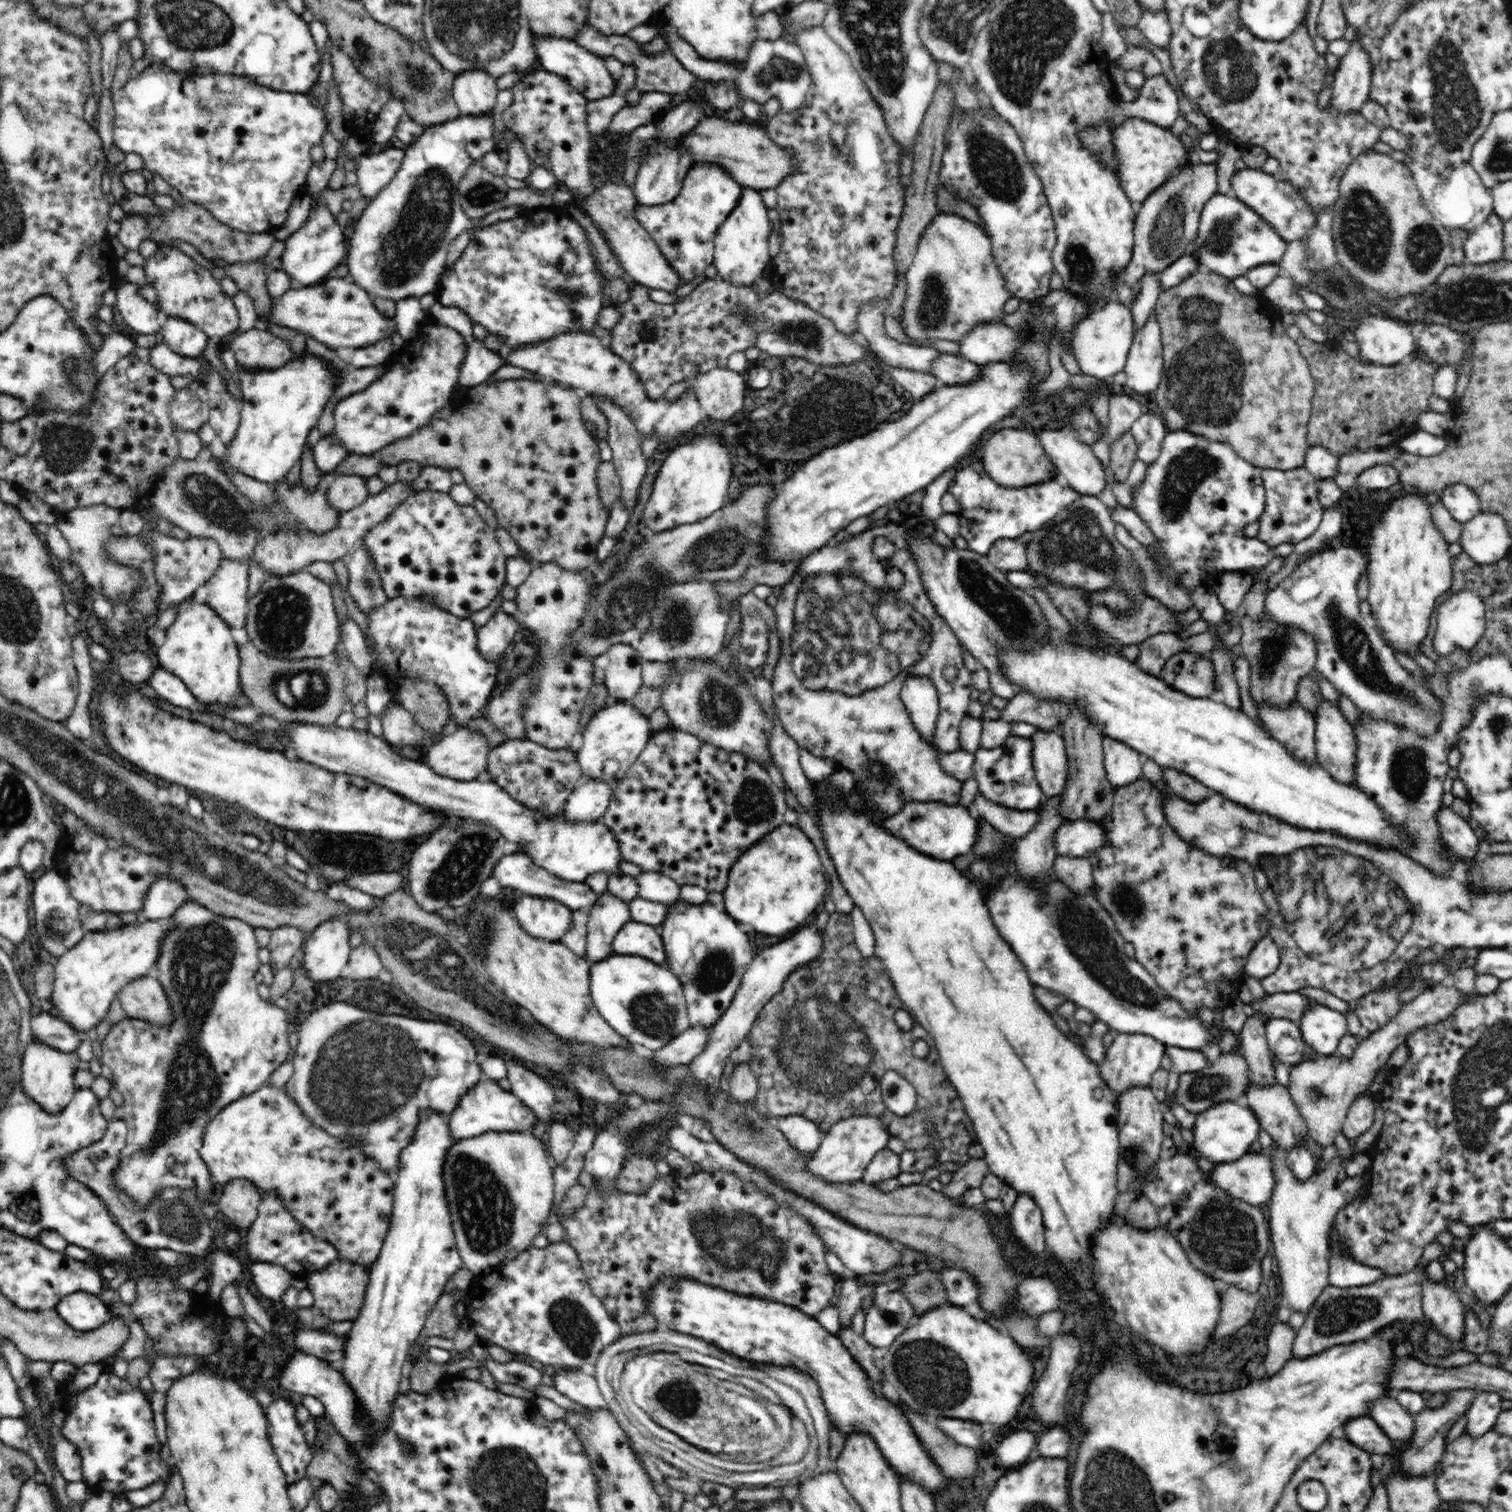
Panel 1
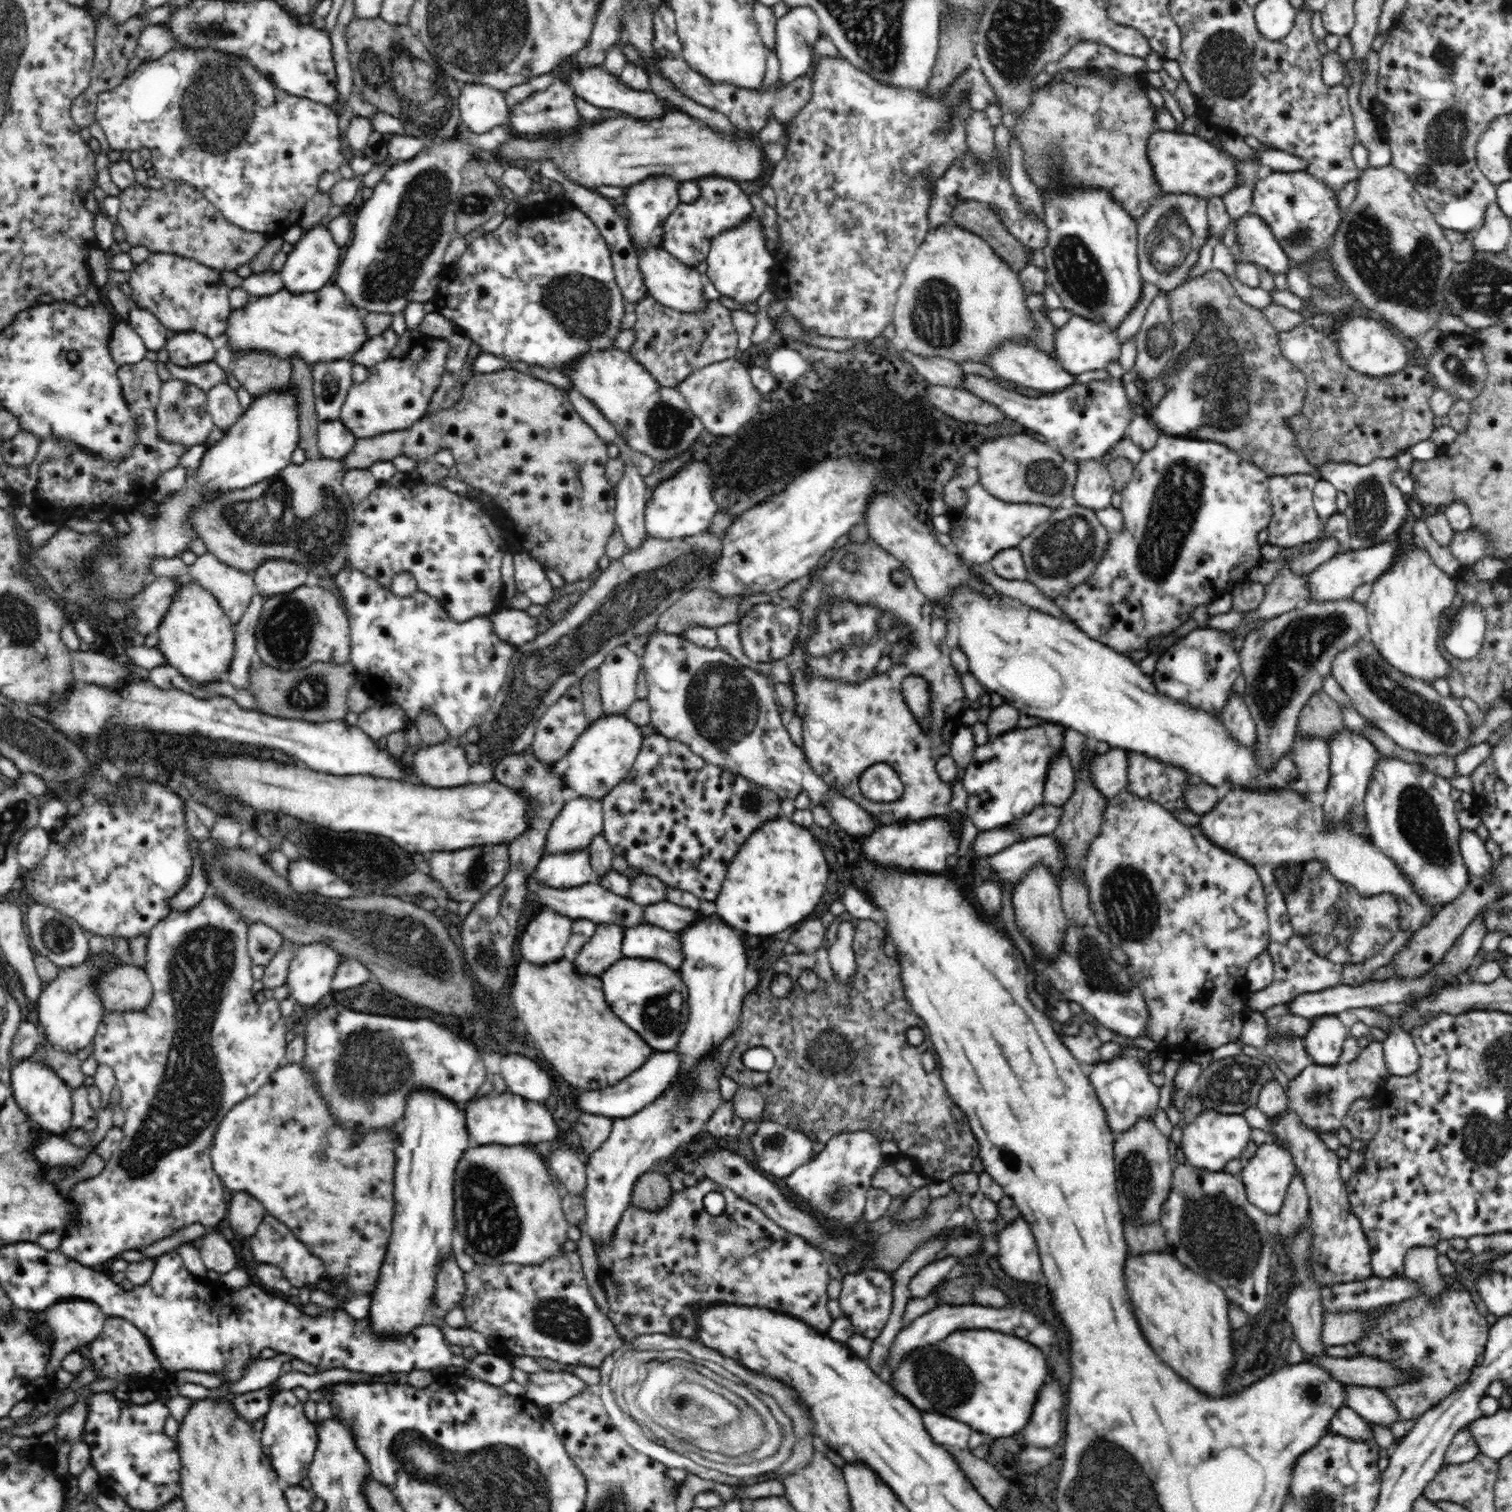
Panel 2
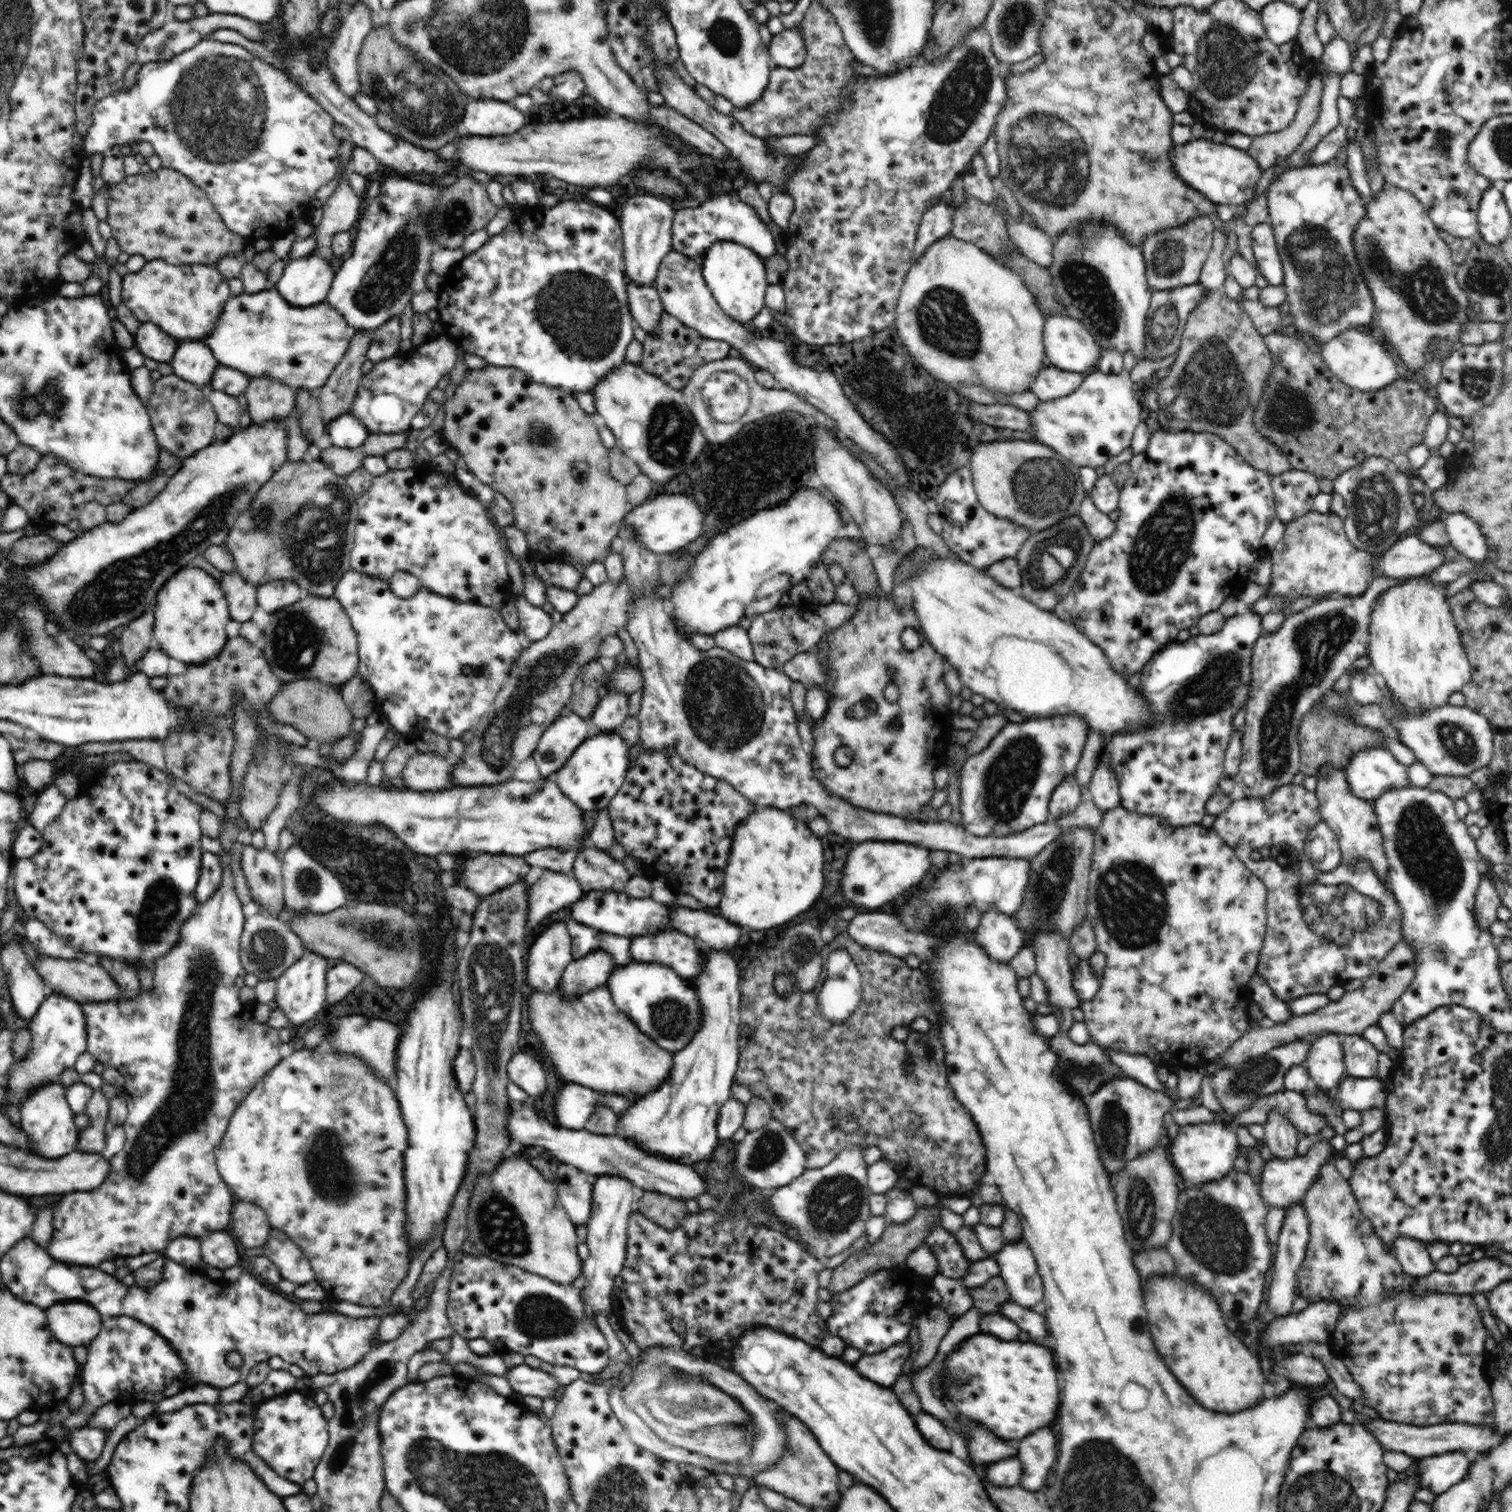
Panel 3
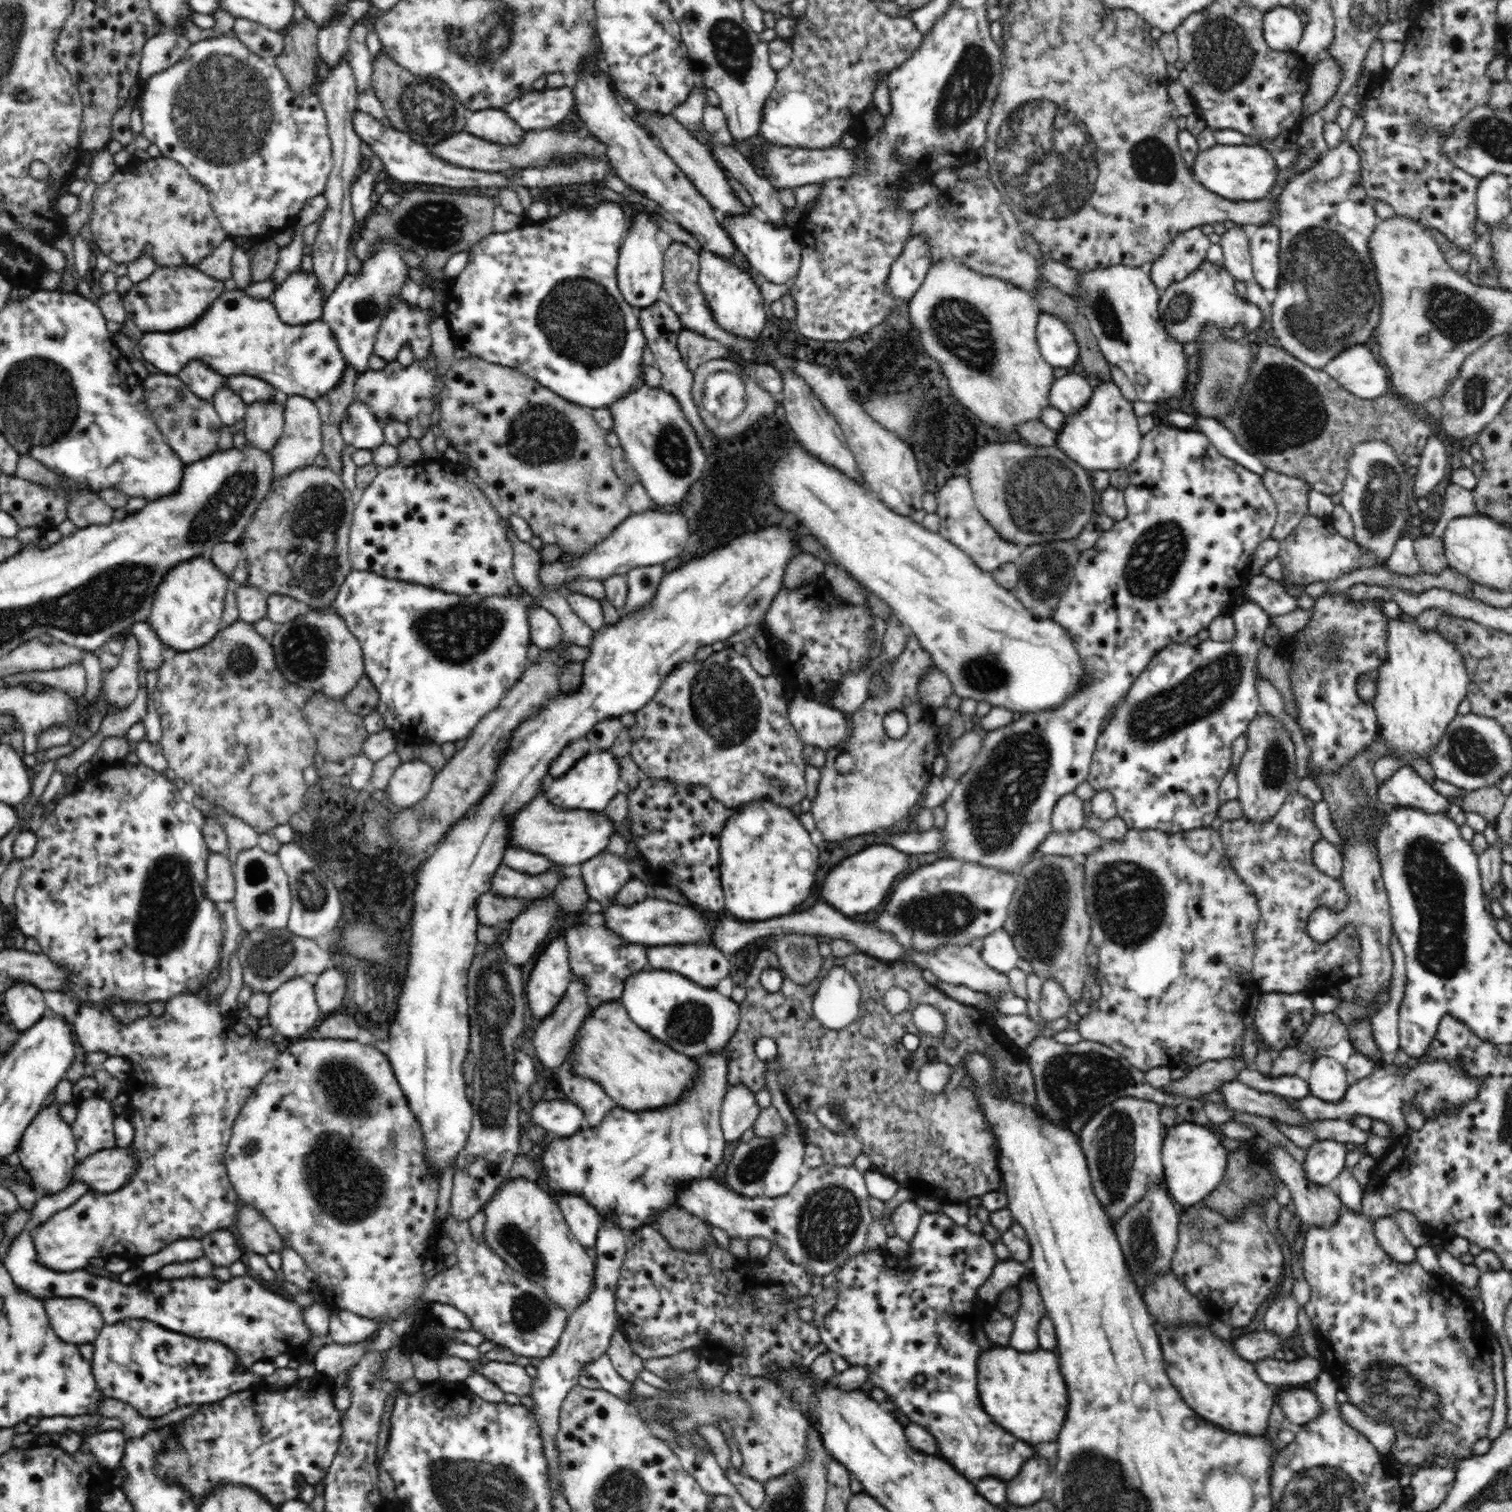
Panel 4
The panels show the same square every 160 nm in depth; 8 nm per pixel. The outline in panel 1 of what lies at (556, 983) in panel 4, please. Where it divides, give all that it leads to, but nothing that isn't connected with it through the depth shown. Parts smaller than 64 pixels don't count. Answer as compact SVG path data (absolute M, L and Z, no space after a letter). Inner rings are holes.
M523 894L512 911L526 935L542 941L560 942L571 926L572 910L557 900Z

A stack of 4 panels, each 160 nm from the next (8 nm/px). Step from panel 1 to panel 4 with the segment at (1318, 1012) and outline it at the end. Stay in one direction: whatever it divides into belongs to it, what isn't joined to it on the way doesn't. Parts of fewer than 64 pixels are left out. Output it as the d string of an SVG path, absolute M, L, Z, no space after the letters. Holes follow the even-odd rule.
M1322 1056L1312 1062L1309 1080L1310 1095L1324 1102L1340 1102L1348 1090L1347 1069L1334 1058Z

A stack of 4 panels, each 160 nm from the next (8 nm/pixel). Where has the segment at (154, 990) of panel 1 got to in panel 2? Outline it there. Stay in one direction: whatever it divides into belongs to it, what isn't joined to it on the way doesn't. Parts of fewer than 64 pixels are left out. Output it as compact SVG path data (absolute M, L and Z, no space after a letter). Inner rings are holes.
M120 965L98 978L98 995L106 1012L144 1010L152 994L152 982L142 967Z

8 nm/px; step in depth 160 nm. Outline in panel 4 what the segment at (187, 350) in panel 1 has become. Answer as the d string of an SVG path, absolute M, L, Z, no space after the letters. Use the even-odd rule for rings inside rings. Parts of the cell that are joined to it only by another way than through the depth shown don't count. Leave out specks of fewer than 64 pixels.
M192 360L177 374L202 400L211 401L224 385L224 377L201 360Z

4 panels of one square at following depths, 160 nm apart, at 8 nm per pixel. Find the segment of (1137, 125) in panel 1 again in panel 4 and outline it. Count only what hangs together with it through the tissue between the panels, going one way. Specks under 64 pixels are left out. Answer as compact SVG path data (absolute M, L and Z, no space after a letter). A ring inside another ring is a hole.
M1215 144L1205 151L1199 151L1192 172L1206 189L1231 201L1257 201L1270 194L1276 178L1278 165L1273 153L1260 145Z

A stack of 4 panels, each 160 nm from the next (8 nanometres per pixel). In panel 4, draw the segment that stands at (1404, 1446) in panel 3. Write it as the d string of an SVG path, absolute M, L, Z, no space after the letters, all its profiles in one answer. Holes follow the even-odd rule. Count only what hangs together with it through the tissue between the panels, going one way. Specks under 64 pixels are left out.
M1349 1403L1340 1404L1340 1417L1350 1427L1368 1438L1381 1454L1389 1454L1390 1447L1394 1444L1395 1439L1400 1436L1400 1432L1394 1426L1368 1417L1356 1406Z

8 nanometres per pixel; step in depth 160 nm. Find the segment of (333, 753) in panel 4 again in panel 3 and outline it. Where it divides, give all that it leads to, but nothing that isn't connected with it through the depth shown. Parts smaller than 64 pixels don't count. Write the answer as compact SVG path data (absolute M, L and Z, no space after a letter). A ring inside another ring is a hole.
M315 678L292 682L282 681L278 694L270 700L266 710L276 722L291 725L300 730L312 746L319 745L319 747L332 744L334 740L350 734L355 719L351 710L343 702L340 685L325 684Z

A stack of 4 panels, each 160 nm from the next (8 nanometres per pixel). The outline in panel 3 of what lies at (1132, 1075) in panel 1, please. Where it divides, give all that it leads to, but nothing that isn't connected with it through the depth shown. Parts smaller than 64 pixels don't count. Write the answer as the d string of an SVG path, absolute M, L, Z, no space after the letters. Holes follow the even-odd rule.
M1122 1076L1096 1088L1096 1092L1085 1103L1098 1156L1112 1178L1112 1186L1116 1174L1124 1170L1128 1162L1165 1141L1166 1127L1162 1120L1166 1112L1172 1111L1173 1099L1164 1091L1156 1091L1134 1078Z

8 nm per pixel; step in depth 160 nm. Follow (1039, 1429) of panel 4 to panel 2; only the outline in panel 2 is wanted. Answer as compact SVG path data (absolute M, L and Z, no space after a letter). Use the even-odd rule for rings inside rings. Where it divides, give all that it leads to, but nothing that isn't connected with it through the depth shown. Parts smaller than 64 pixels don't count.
M990 1329L956 1330L956 1332L952 1332L950 1336L946 1336L944 1340L940 1340L940 1342L936 1342L936 1344L930 1344L912 1350L902 1362L898 1362L898 1364L893 1367L890 1384L901 1396L908 1398L908 1400L910 1400L918 1410L922 1410L922 1412L935 1412L935 1414L941 1414L942 1416L946 1416L946 1412L948 1412L952 1418L956 1418L956 1420L960 1420L960 1422L966 1422L967 1426L970 1426L974 1431L978 1430L978 1433L982 1434L982 1432L984 1432L984 1434L990 1434L992 1438L1006 1438L1006 1436L1023 1433L1026 1424L1028 1424L1028 1418L1030 1418L1030 1414L1032 1414L1034 1402L1036 1402L1036 1398L1038 1398L1038 1390L1040 1390L1040 1386L1046 1382L1046 1378L1048 1378L1048 1372L1050 1372L1050 1370L1048 1370L1048 1366L1046 1366L1044 1354L1042 1354L1040 1350L1042 1349L1036 1345L1032 1345L1032 1343L1029 1343L1026 1339L1021 1339L1013 1334L1003 1333L1002 1331ZM956 1392L962 1392L962 1406L948 1408L946 1404L952 1404L952 1402L954 1402L954 1396L948 1396L948 1394L956 1394ZM946 1408L948 1408L948 1410L946 1410ZM936 1410L938 1410L938 1412L936 1412ZM944 1410L946 1410L946 1412L944 1412Z

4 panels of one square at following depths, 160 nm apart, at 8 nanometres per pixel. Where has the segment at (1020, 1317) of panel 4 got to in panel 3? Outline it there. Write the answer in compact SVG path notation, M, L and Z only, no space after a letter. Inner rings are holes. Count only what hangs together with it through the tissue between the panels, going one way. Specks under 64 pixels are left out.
M1023 1238L1004 1242L1002 1250L991 1256L1000 1267L1000 1276L1010 1290L1012 1301L1024 1308L1040 1309L1044 1298L1043 1282L1027 1242Z

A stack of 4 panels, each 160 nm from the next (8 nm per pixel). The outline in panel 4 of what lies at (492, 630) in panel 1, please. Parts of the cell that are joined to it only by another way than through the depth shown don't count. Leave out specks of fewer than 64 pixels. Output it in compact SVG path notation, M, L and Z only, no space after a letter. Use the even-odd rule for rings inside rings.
M544 607L528 608L531 642L541 650L552 650L562 642L563 630L558 619Z

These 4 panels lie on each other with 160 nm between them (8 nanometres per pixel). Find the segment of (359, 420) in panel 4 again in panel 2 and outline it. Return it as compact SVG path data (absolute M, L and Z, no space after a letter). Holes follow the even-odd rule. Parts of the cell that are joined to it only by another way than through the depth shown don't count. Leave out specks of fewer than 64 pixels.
M334 419L318 426L318 447L328 460L340 460L350 454L357 439L348 427Z

